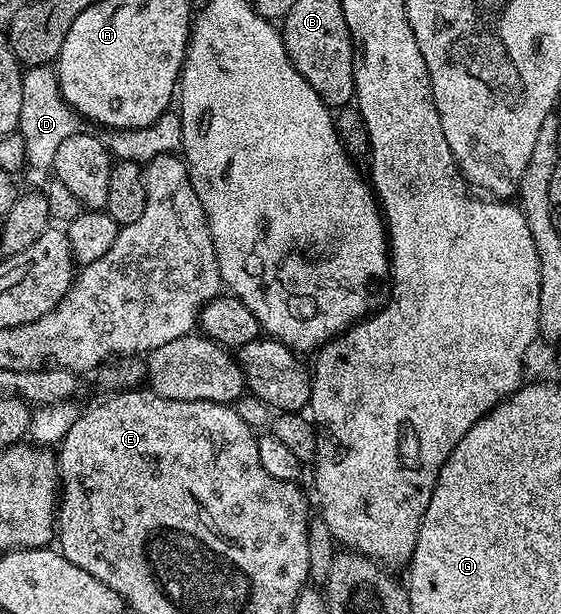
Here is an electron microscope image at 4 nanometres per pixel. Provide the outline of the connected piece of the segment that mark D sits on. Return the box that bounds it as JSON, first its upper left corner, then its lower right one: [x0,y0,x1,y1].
[17,66,84,172]

